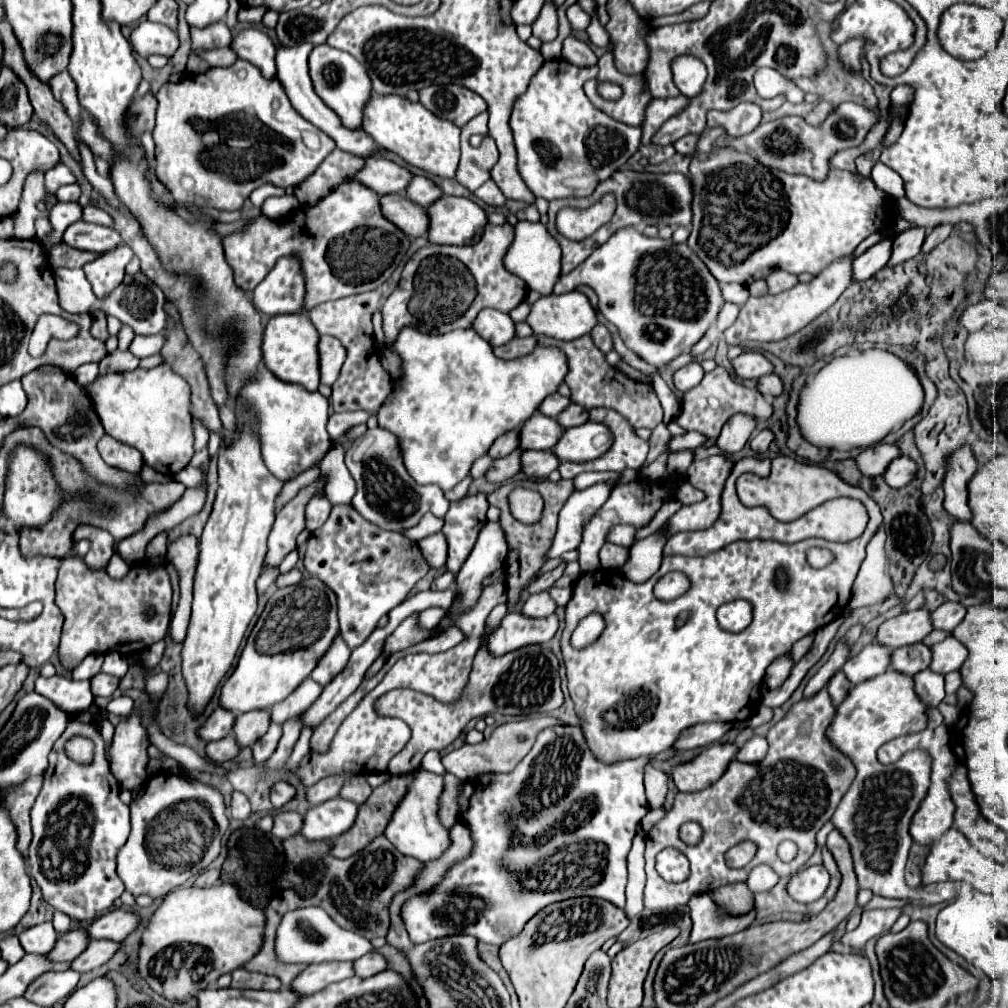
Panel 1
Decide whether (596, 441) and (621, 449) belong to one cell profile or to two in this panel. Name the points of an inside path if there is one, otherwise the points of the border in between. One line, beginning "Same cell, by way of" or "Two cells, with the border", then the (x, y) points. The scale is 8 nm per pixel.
Two cells, with the border (561, 461), (589, 462), (597, 460), (610, 450), (611, 445), (614, 443), (614, 433), (610, 430), (610, 427), (607, 427), (604, 423), (589, 421)

